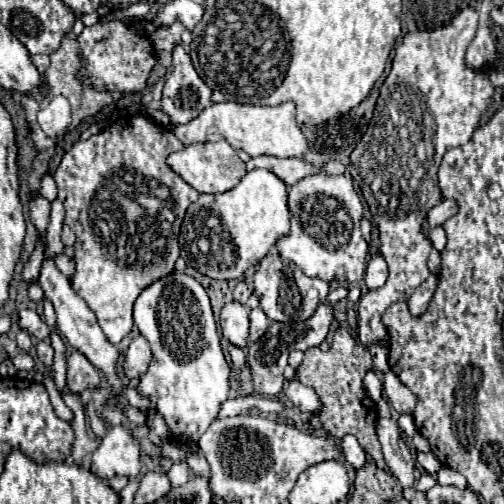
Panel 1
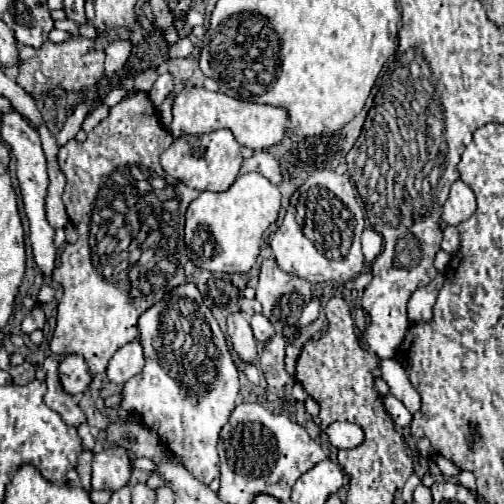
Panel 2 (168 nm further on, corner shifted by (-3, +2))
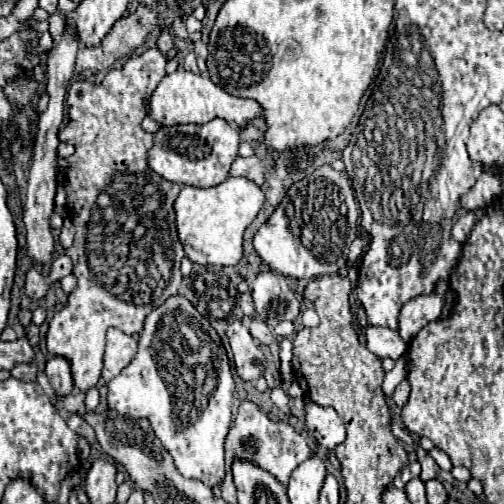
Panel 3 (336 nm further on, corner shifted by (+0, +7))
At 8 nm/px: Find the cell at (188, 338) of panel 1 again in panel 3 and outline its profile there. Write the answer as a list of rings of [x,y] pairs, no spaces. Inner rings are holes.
[[[172,295],[144,321],[138,353],[132,363],[108,383],[108,407],[134,419],[148,419],[152,431],[172,455],[184,477],[200,479],[212,487],[224,479],[224,437],[230,427],[234,377],[226,349],[210,321],[184,297]]]

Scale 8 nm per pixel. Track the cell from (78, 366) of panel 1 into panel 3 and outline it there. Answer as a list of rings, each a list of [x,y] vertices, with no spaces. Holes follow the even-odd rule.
[[[50,357],[46,363],[46,377],[60,397],[70,395],[74,391],[72,369],[70,369],[70,361],[66,357]]]

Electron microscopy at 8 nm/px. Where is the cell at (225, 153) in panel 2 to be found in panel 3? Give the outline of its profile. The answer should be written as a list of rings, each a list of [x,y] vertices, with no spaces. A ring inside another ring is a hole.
[[[212,119],[204,125],[172,125],[154,133],[154,147],[148,151],[148,165],[166,181],[192,187],[214,187],[228,179],[230,165],[238,155],[238,129],[224,119]]]

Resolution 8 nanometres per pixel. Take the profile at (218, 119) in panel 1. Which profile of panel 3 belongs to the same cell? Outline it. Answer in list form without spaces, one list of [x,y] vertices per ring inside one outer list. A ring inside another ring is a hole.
[[[178,67],[176,73],[166,75],[156,91],[150,97],[150,117],[156,119],[160,125],[182,125],[182,123],[194,123],[204,125],[216,117],[244,129],[248,127],[256,117],[262,117],[262,107],[254,99],[240,99],[230,93],[226,93],[222,87],[214,85],[208,77],[184,71]]]

